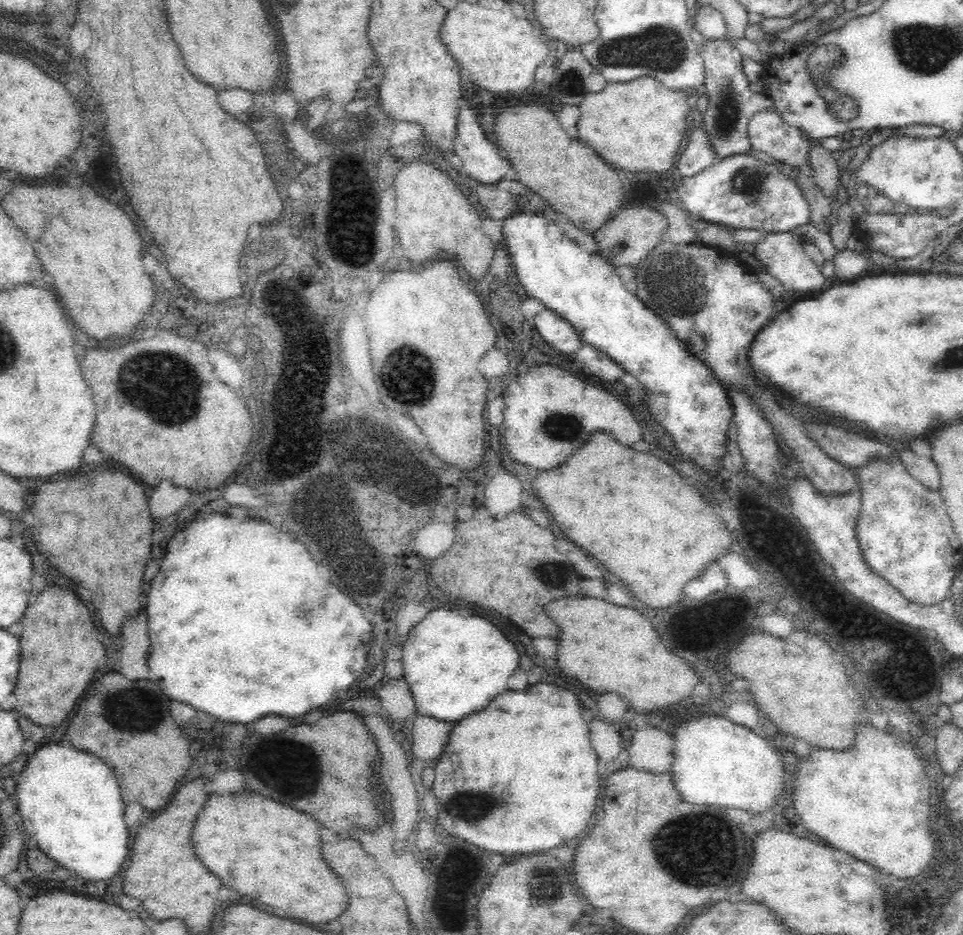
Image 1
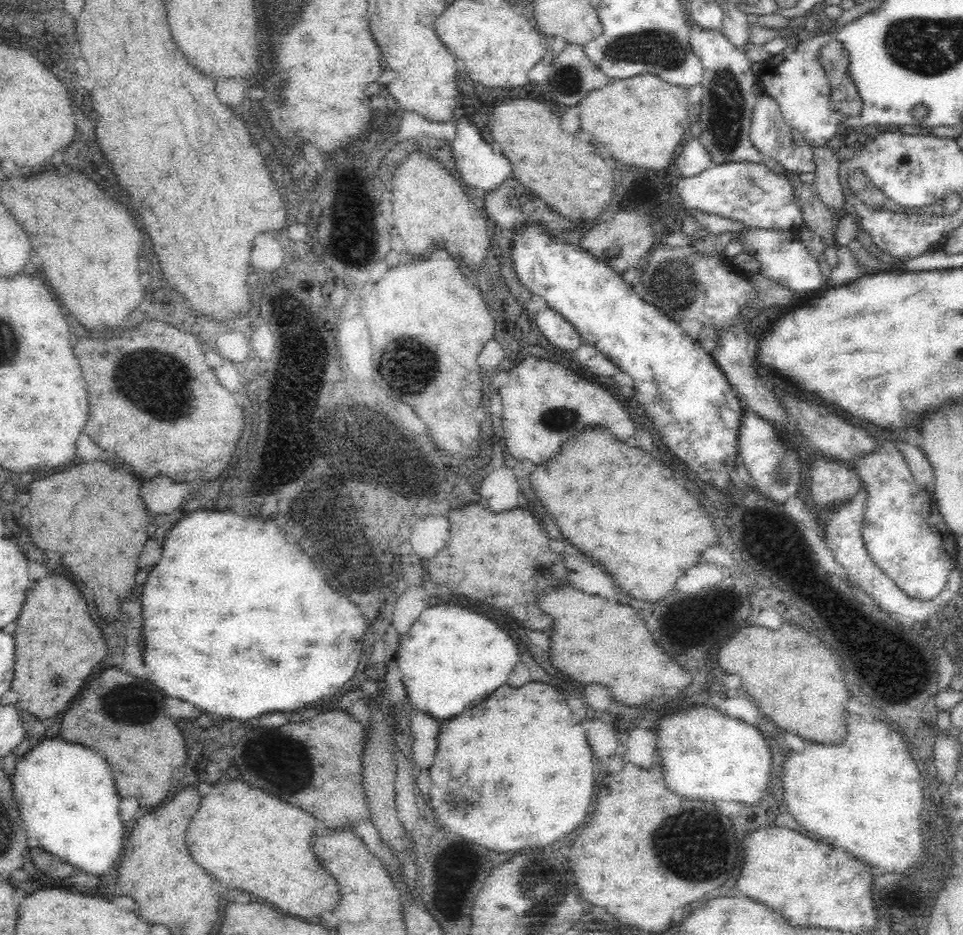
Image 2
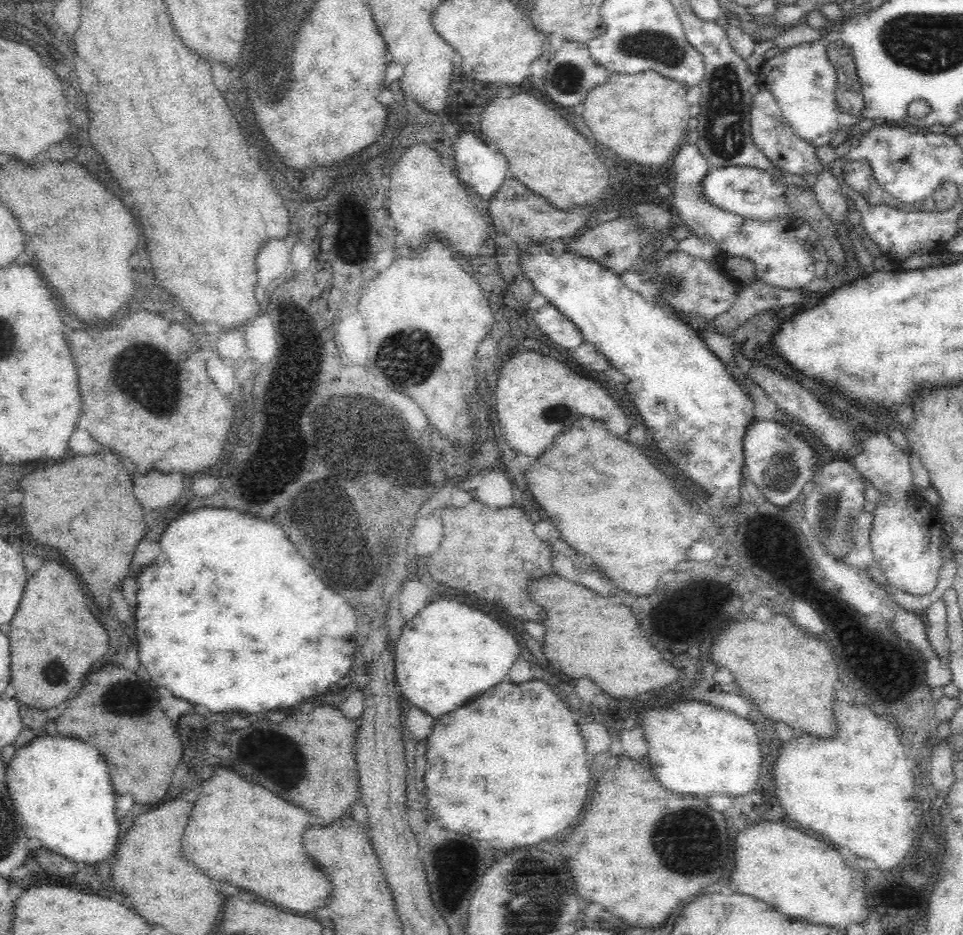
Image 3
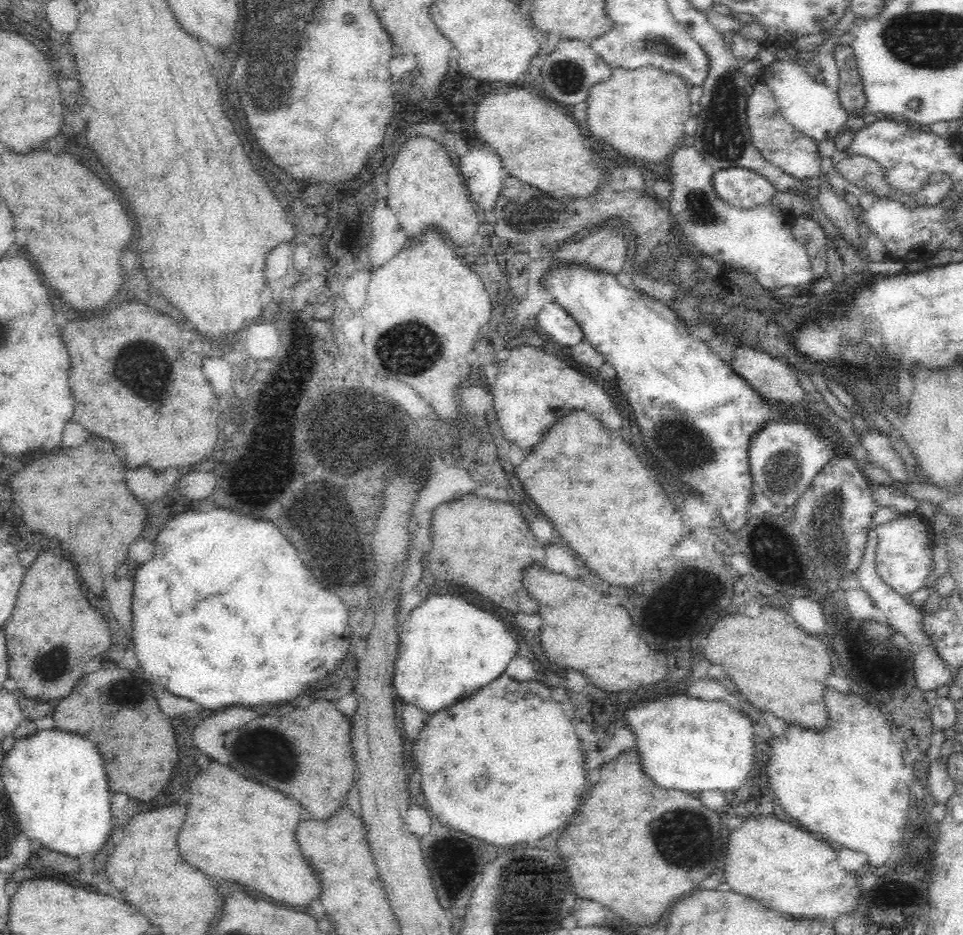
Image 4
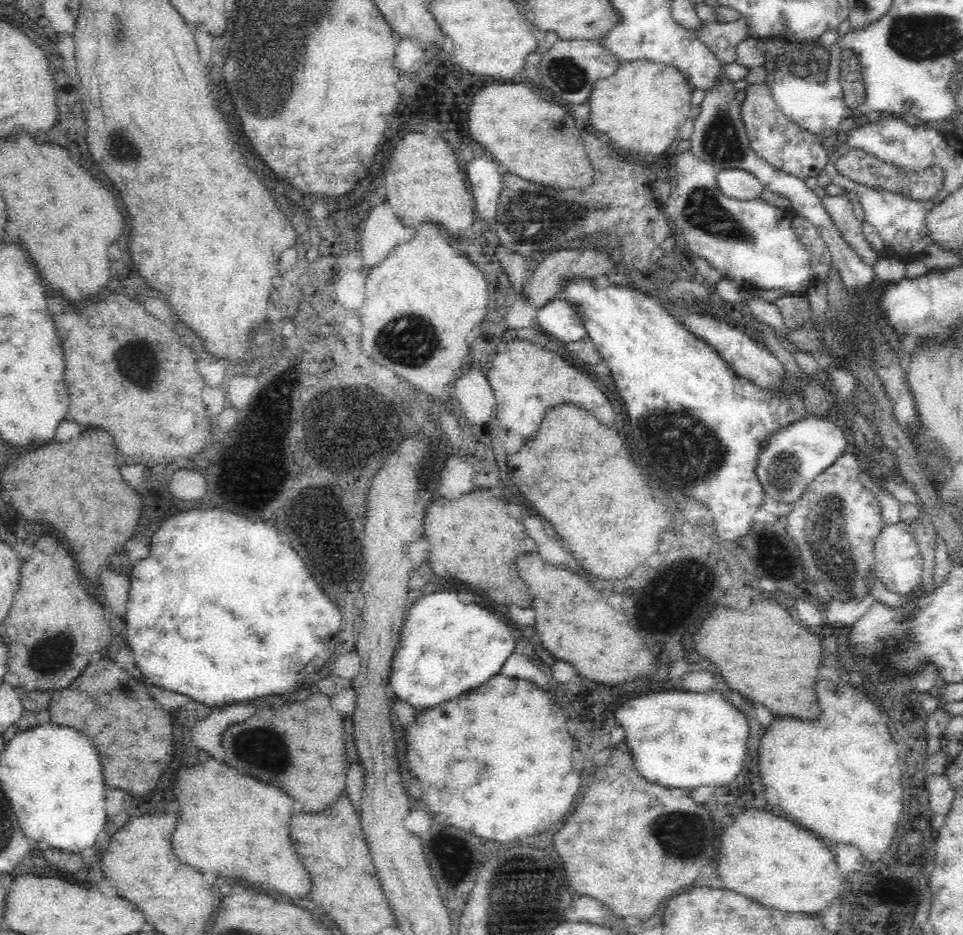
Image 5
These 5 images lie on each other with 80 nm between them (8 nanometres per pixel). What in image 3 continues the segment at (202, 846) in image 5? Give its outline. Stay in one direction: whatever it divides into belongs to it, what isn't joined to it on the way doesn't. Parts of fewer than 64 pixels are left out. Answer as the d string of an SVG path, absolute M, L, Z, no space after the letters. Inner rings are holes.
M216 766L210 778L200 784L202 792L194 800L182 836L184 856L206 876L258 892L278 906L296 912L322 906L329 882L310 861L300 840L302 828L308 824L308 812L264 786L246 782L234 770Z

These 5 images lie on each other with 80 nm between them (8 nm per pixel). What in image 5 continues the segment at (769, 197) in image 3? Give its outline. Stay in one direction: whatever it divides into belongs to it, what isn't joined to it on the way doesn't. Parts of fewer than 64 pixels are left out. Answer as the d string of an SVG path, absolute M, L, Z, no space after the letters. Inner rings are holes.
M726 168L717 172L717 186L720 187L722 193L736 199L748 200L759 197L759 192L764 189L757 178L754 178L750 172L740 168Z

